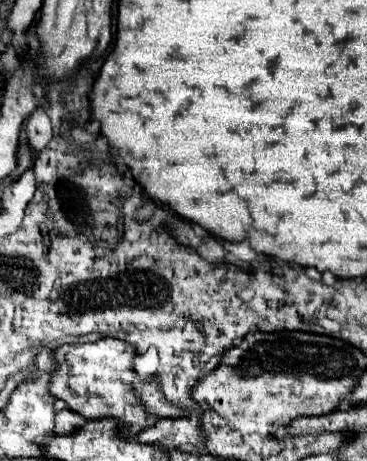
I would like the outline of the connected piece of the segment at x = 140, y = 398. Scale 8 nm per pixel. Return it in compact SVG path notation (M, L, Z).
M103 338L93 344L57 346L53 356L55 368L53 378L49 380L49 392L83 418L115 418L117 422L125 422L125 436L135 436L141 432L141 424L145 426L147 416L171 418L183 414L183 410L165 400L159 384L153 378L137 376L131 370L129 364L135 358L135 348L123 340Z

